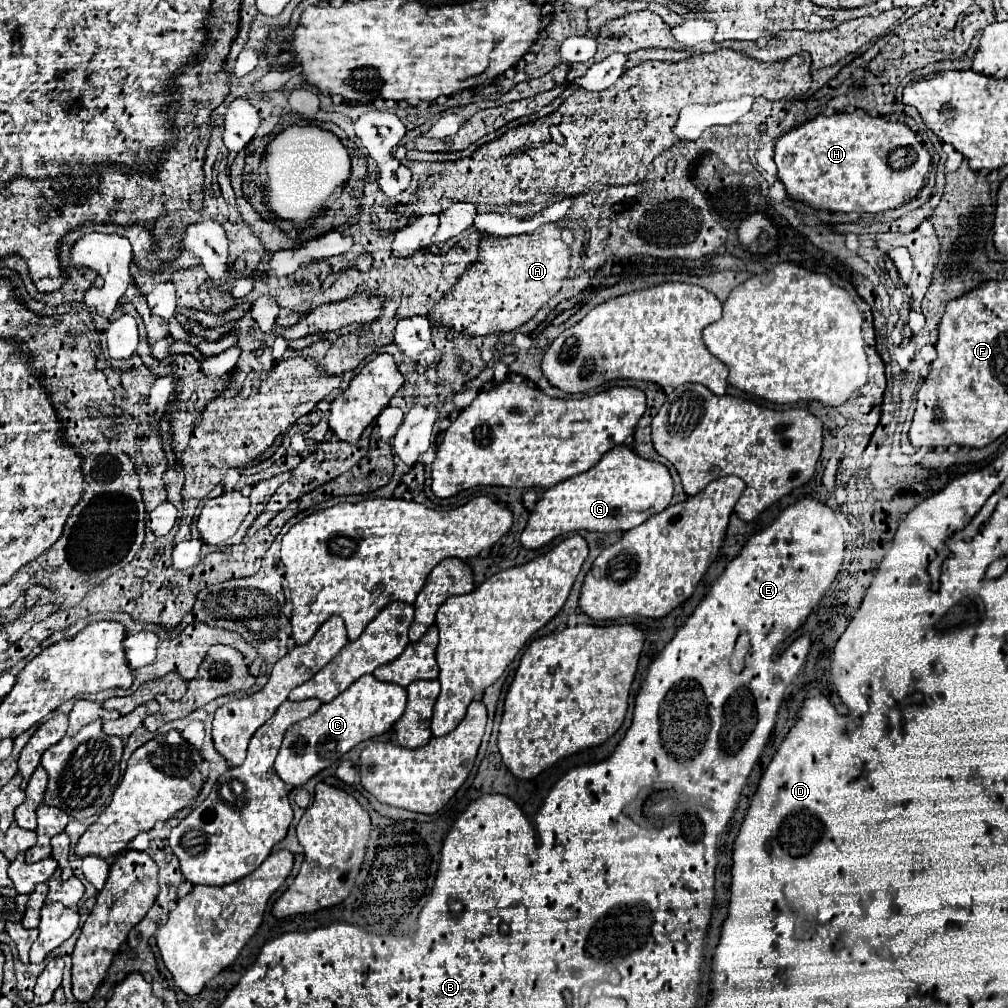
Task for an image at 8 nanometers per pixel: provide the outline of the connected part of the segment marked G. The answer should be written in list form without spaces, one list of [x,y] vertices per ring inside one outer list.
[[[616,446],[610,450],[594,468],[572,476],[550,490],[536,502],[534,512],[520,536],[526,550],[538,550],[552,542],[554,538],[574,532],[626,532],[650,516],[662,512],[672,500],[672,478],[664,464],[640,458],[626,446]]]

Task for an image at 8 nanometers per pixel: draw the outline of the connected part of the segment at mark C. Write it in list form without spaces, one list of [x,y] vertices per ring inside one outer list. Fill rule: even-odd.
[[[366,674],[330,704],[322,704],[316,714],[296,722],[286,730],[274,768],[278,776],[292,788],[304,786],[312,776],[338,762],[356,744],[388,732],[392,724],[404,714],[404,708],[406,688],[380,682],[372,674]]]

